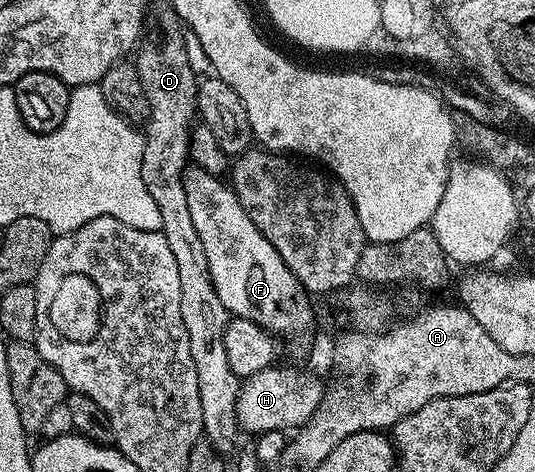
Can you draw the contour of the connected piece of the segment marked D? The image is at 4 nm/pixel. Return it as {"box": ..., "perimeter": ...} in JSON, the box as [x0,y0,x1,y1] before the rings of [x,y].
{"box":[136,32,240,454],"perimeter":[[[170,32],[162,40],[162,49],[146,48],[137,53],[136,67],[140,82],[144,82],[144,94],[148,94],[150,119],[144,125],[146,149],[142,159],[142,177],[148,194],[160,209],[160,231],[168,238],[168,247],[176,261],[180,277],[180,318],[184,318],[184,330],[188,330],[188,346],[192,350],[192,362],[196,362],[196,378],[200,382],[200,410],[205,439],[223,454],[234,448],[234,439],[240,436],[236,402],[240,378],[232,374],[228,366],[228,350],[224,350],[224,334],[232,319],[230,311],[220,302],[216,286],[212,286],[212,274],[208,274],[208,258],[204,255],[204,242],[196,234],[192,213],[188,211],[188,197],[184,195],[182,174],[190,160],[190,134],[196,124],[198,84],[189,66],[187,45],[183,33]]]}

